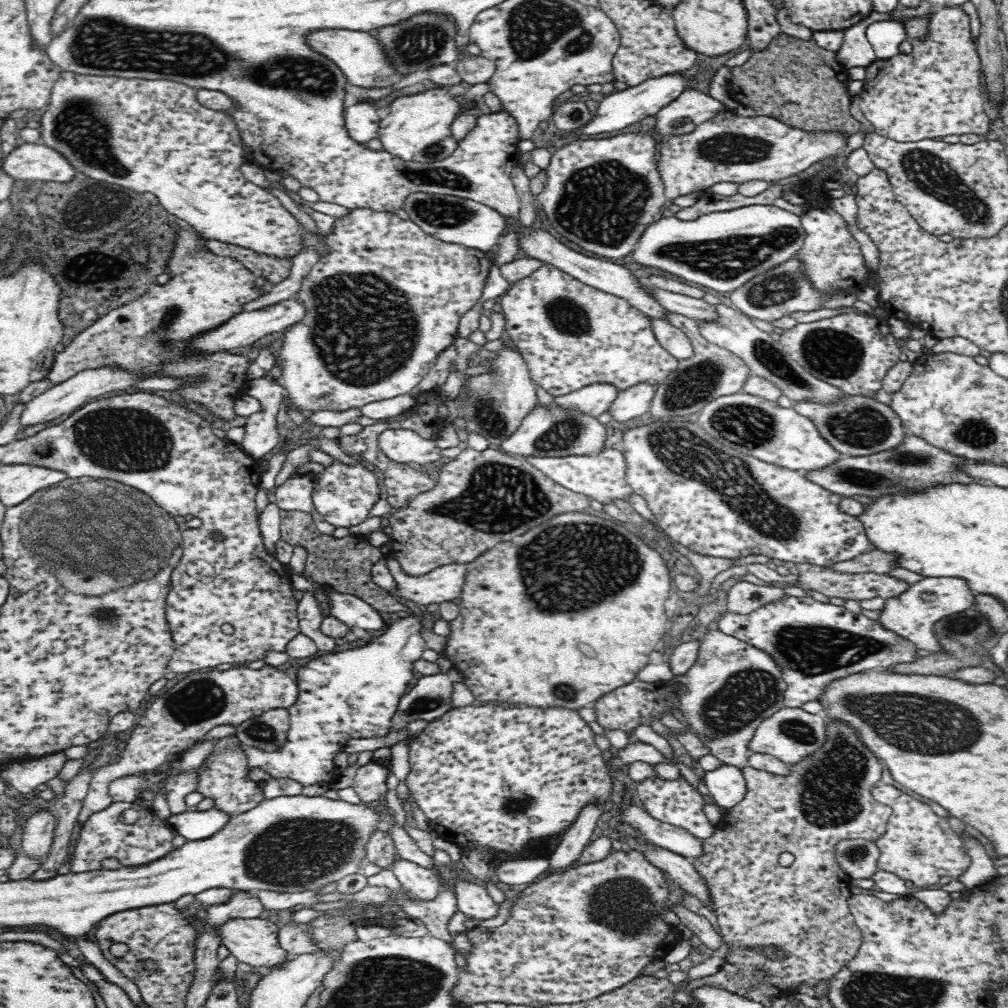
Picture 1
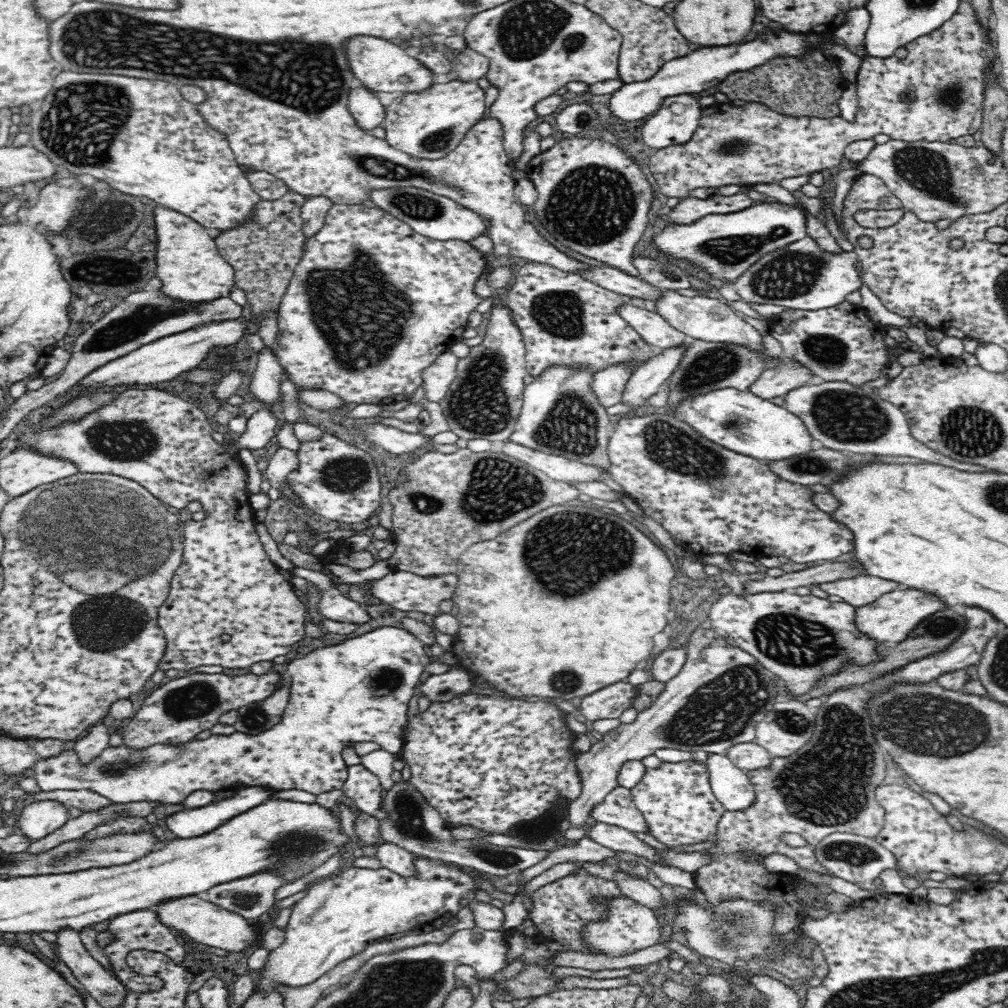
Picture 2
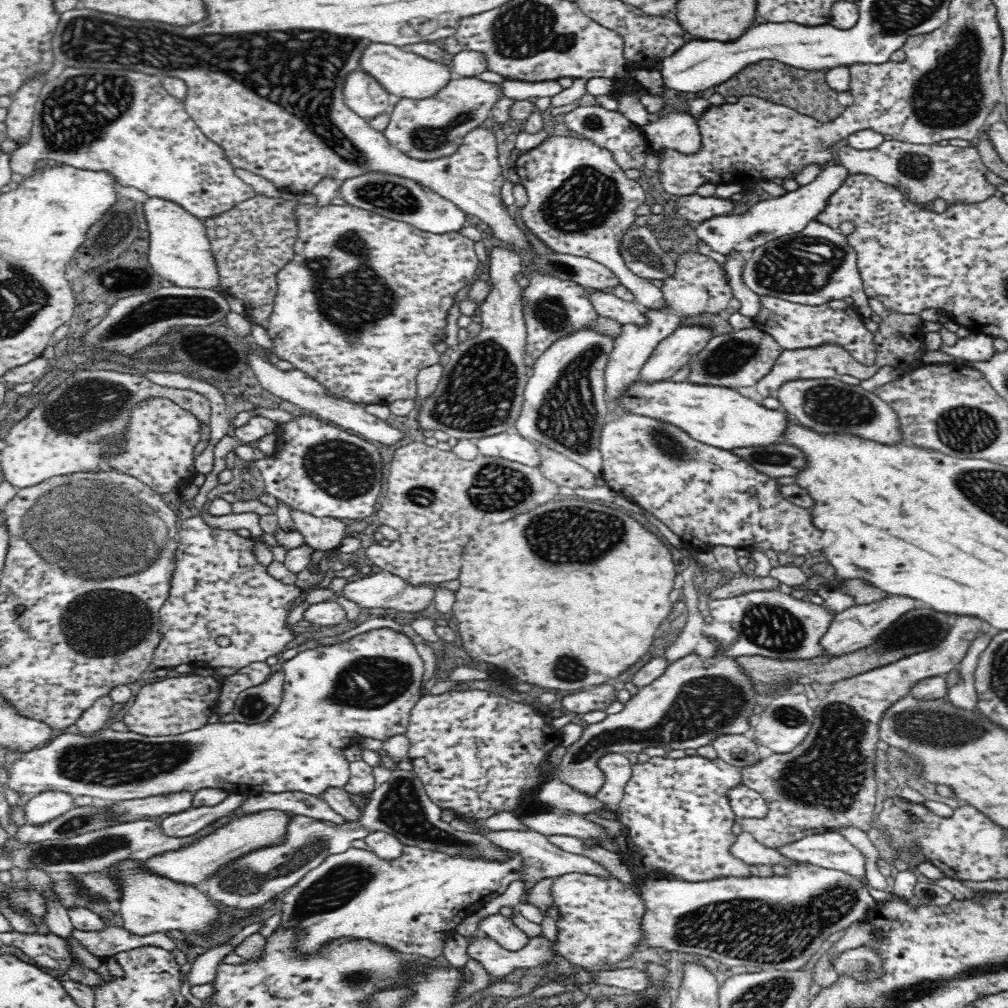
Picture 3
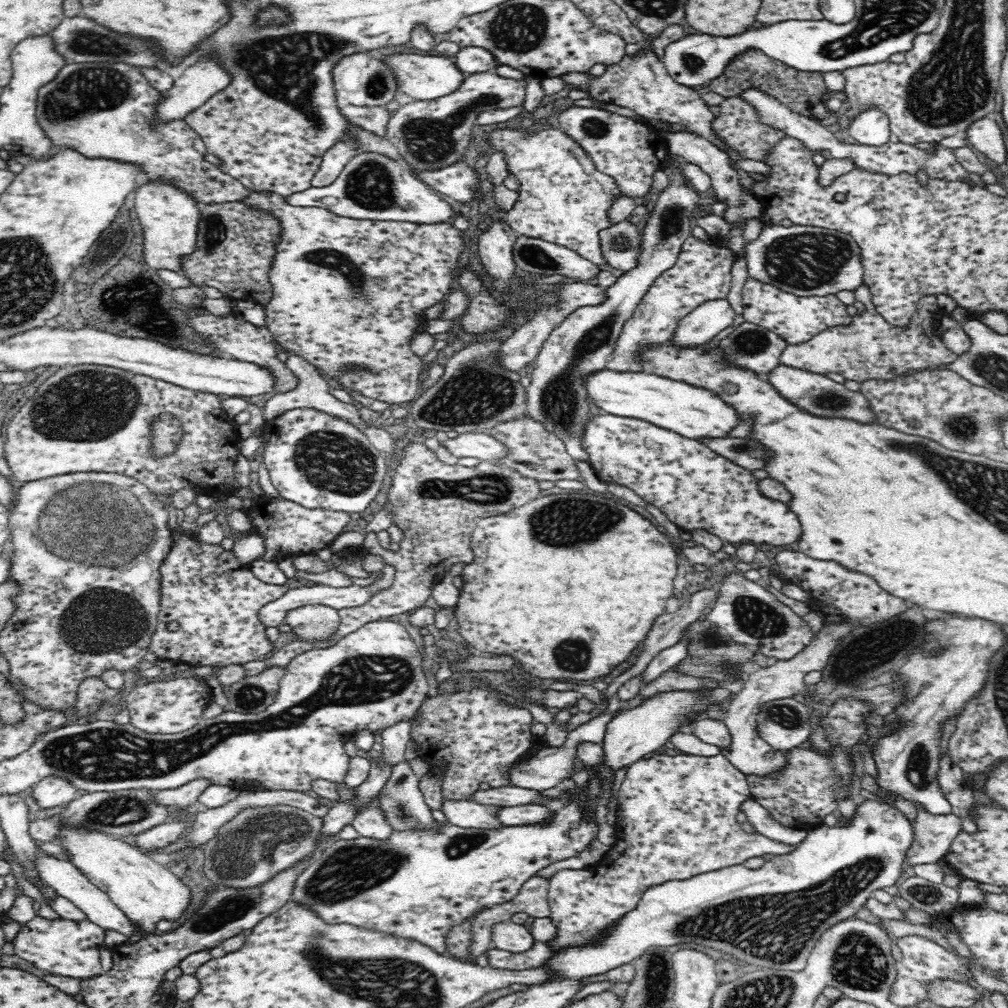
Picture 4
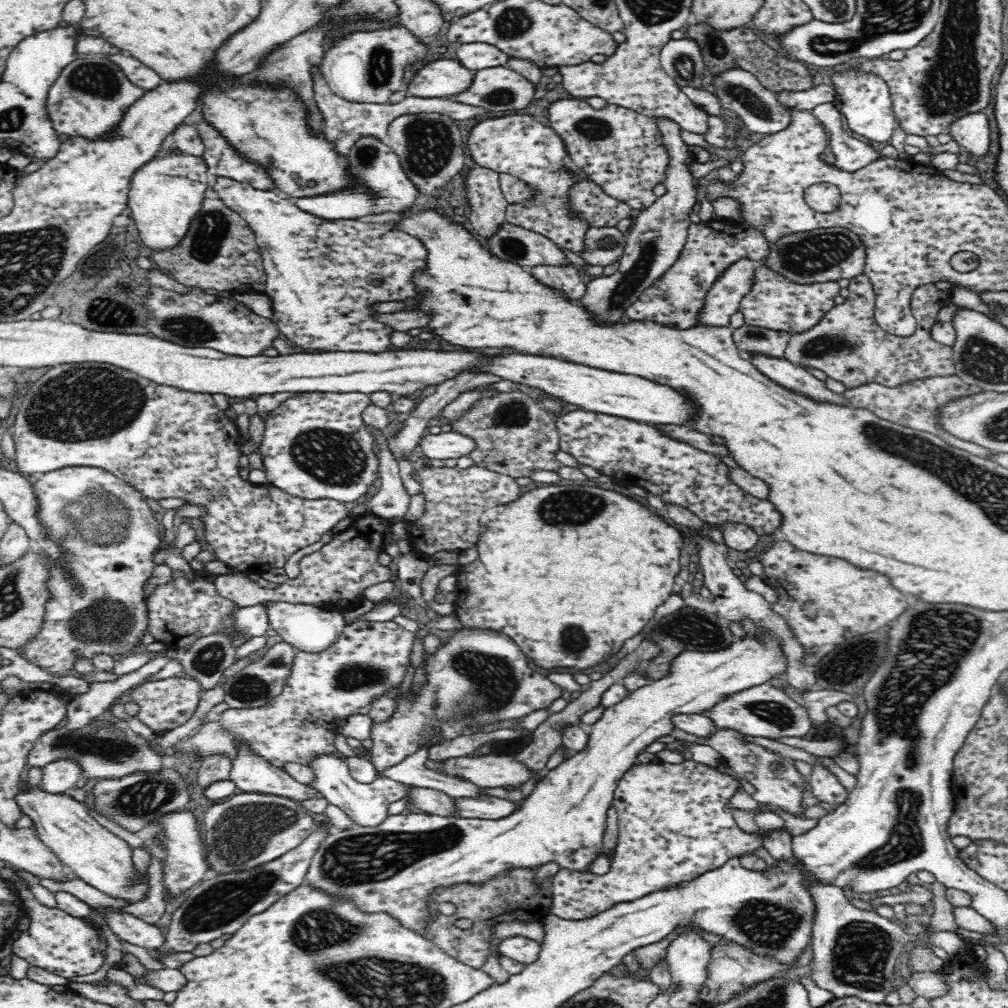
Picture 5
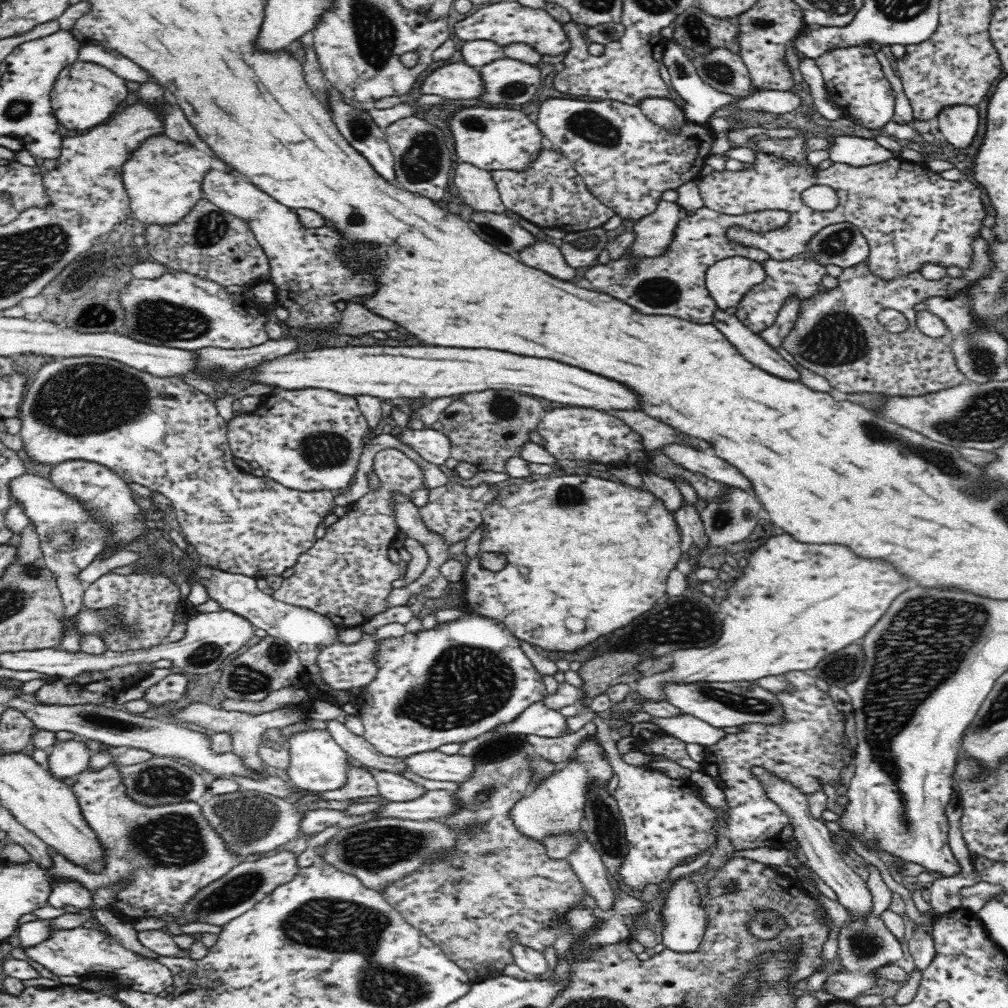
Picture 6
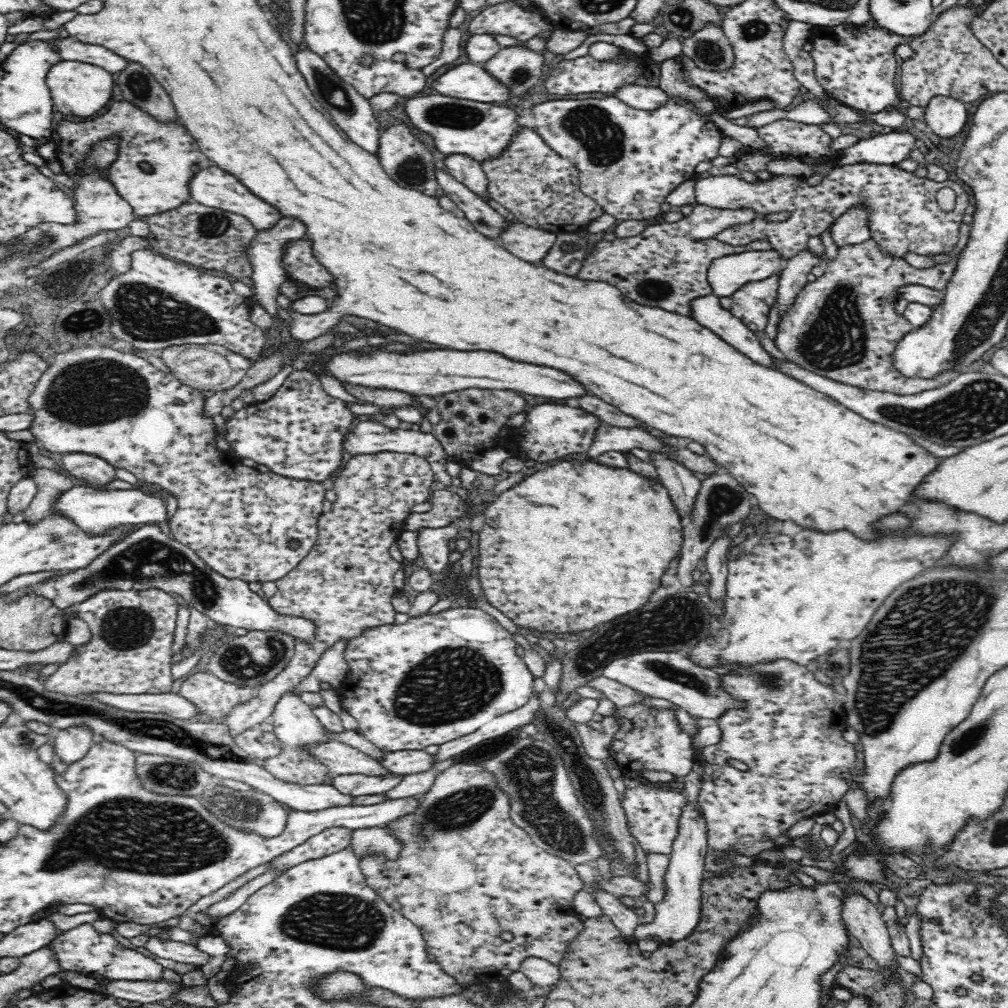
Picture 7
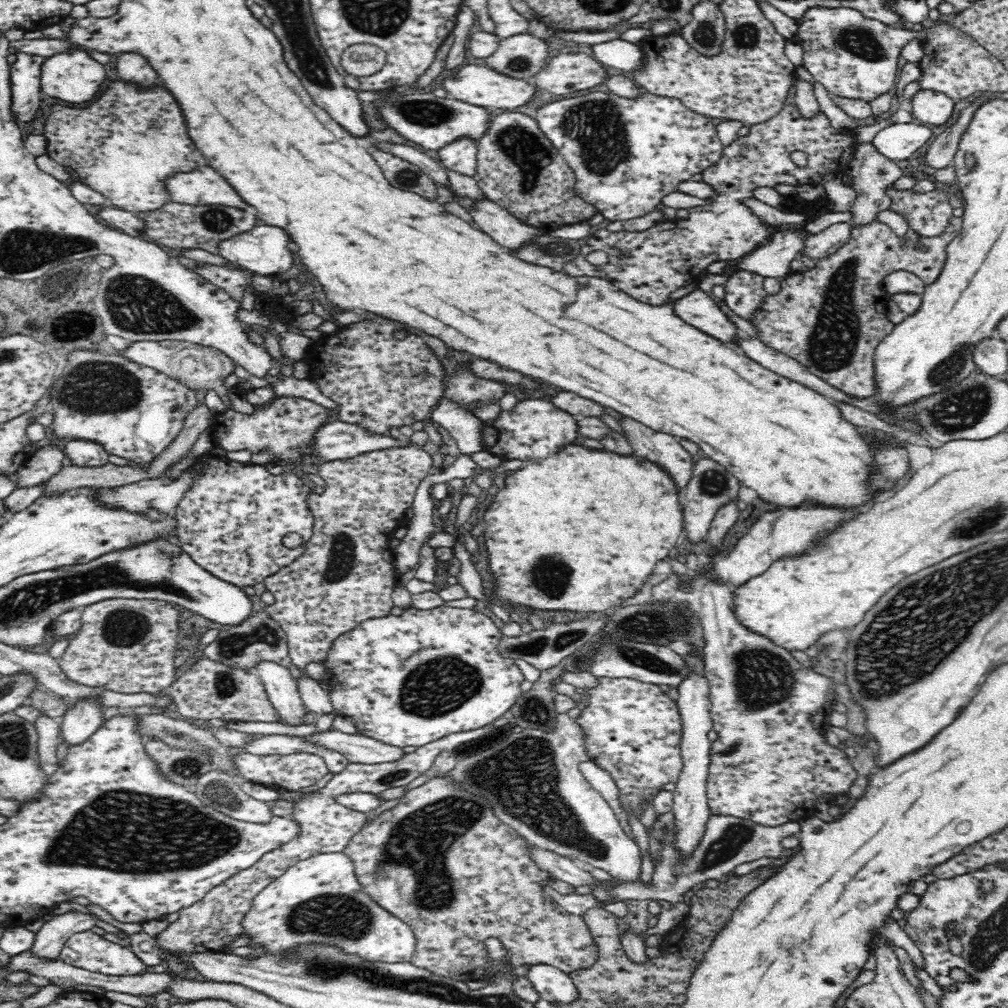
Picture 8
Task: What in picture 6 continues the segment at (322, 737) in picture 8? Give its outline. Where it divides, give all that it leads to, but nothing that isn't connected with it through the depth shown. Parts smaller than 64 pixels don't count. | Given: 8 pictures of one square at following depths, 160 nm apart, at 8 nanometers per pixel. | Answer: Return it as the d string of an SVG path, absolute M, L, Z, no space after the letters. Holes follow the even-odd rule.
M438 749L412 754L402 758L406 769L428 780L448 780L448 782L464 782L472 774L474 759L471 756L447 755Z

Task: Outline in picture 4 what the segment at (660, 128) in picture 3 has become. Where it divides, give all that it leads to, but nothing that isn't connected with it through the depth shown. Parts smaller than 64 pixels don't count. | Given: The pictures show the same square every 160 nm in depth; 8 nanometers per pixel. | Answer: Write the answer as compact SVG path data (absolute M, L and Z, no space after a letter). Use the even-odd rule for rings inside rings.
M680 128L665 133L664 138L666 153L680 156L684 163L696 164L710 177L710 183L712 183L711 190L716 198L716 202L725 204L725 210L721 215L722 220L726 221L730 228L736 225L742 225L744 228L749 220L760 217L760 214L762 214L761 202L756 200L752 194L744 190L744 187L739 184L740 177L730 165L732 164L731 158L718 149L714 143L700 137L696 133Z

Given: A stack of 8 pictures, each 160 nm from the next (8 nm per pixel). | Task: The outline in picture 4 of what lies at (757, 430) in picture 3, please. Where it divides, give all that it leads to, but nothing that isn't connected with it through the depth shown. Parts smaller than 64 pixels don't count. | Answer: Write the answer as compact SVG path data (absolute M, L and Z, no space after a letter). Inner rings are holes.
M608 368L600 370L591 373L585 379L585 390L592 404L607 414L650 422L654 426L670 430L686 438L724 438L734 426L738 426L739 418L737 418L737 413L730 406L726 405L714 392L691 386L686 382L676 382L668 378L661 378L644 371L620 373Z

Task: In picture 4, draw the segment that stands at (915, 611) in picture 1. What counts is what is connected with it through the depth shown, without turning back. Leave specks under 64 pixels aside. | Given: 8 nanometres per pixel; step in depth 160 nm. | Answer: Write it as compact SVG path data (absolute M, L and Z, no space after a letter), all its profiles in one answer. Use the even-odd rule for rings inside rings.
M858 623L823 625L823 629L812 639L812 642L805 646L794 658L790 660L774 660L769 667L749 675L744 681L742 690L730 700L726 708L725 725L730 733L730 744L720 748L720 753L738 768L746 776L773 777L779 773L787 764L787 755L782 750L776 750L764 739L760 738L756 729L756 716L764 702L782 698L792 698L794 694L806 695L804 676L810 670L822 670L826 666L826 660L830 658L830 652L834 646L850 634L850 630L858 628Z

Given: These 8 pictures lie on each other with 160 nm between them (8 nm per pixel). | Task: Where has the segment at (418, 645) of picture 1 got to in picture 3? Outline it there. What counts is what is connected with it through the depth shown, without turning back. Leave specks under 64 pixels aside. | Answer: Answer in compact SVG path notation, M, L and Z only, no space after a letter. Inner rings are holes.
M378 628L369 632L356 634L350 640L342 641L338 644L320 645L315 649L308 649L298 652L292 659L284 661L282 672L285 674L284 684L282 686L283 694L280 706L276 708L276 712L264 720L264 722L244 723L236 720L232 722L218 721L216 723L208 723L196 729L189 730L184 734L168 735L161 737L149 737L136 732L116 731L109 728L102 728L98 732L92 734L58 732L56 736L52 736L44 746L34 748L28 752L24 752L12 764L8 766L6 786L17 793L36 795L44 790L61 790L73 796L91 796L96 801L115 802L130 800L134 798L148 798L148 796L158 796L158 794L168 794L168 792L196 792L201 788L224 788L224 782L228 784L236 784L238 788L252 788L252 786L260 786L260 788L280 788L280 790L268 790L268 792L294 792L300 791L306 794L319 796L330 786L343 787L351 777L349 771L349 761L344 757L344 748L360 744L365 738L376 738L376 740L388 740L396 734L405 734L409 723L409 716L412 707L420 700L422 696L422 675L424 674L424 662L416 651L415 644L411 639L400 632L394 632L391 628Z

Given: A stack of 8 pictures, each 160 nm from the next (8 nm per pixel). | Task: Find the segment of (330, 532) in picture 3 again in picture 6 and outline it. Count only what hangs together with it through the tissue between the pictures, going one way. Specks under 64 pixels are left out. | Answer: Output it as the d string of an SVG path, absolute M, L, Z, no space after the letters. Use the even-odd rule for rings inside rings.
M84 356L84 358L60 358L44 364L40 371L34 375L30 387L24 398L20 415L22 428L20 436L24 449L34 462L42 464L60 464L70 460L86 460L99 462L110 470L117 472L126 483L136 483L150 491L156 491L170 499L174 506L176 519L180 525L184 539L189 550L201 564L223 570L227 573L246 575L250 578L266 578L267 576L282 576L282 573L293 567L300 555L305 553L317 541L314 533L316 526L324 516L333 512L334 497L332 490L300 491L281 486L266 476L257 477L234 464L234 455L230 450L227 437L227 422L220 417L216 409L215 400L210 399L208 394L188 386L177 377L156 377L156 374L146 373L126 364L104 358L104 356Z

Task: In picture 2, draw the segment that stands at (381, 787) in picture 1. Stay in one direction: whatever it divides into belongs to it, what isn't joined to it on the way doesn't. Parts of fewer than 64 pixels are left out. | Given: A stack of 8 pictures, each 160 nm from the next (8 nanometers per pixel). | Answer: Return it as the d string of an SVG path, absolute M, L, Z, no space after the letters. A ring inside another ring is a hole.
M362 764L348 766L347 773L341 788L343 794L351 798L360 810L376 816L381 808L380 779Z

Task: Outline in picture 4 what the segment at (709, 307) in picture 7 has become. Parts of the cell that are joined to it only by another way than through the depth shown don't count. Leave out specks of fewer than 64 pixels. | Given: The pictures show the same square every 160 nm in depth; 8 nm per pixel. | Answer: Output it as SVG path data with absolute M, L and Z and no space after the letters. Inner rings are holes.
M780 364L768 372L768 383L792 404L818 417L848 418L858 422L875 422L875 415L868 408L868 399L860 391L852 392L843 384L830 380L825 375L796 369Z

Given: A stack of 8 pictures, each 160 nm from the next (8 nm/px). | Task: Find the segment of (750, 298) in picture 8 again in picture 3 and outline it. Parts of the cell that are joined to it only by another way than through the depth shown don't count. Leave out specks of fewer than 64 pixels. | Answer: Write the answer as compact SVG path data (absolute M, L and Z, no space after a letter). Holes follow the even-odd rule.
M758 294L758 300L760 304L759 312L753 317L753 320L760 330L771 334L782 349L806 349L826 343L836 343L843 346L859 364L863 366L873 366L875 364L876 345L874 345L874 339L872 339L872 332L862 325L862 316L854 304L847 304L843 299L840 299L824 302L824 304L818 306L810 306L766 294Z

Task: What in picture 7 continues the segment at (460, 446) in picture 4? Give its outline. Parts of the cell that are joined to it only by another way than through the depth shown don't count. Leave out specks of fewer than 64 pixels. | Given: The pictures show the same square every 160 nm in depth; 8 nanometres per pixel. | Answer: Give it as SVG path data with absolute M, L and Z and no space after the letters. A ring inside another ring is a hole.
M370 420L366 422L358 421L357 424L354 424L354 427L352 426L350 433L344 436L342 450L351 456L359 454L373 454L377 456L382 453L392 453L393 455L427 458L429 466L433 470L434 478L443 482L447 488L452 489L452 477L445 468L447 464L446 458L448 457L447 453L441 445L441 442L432 433L424 434L424 432L402 430L402 428L390 430L390 428L386 428L382 423L372 422Z

